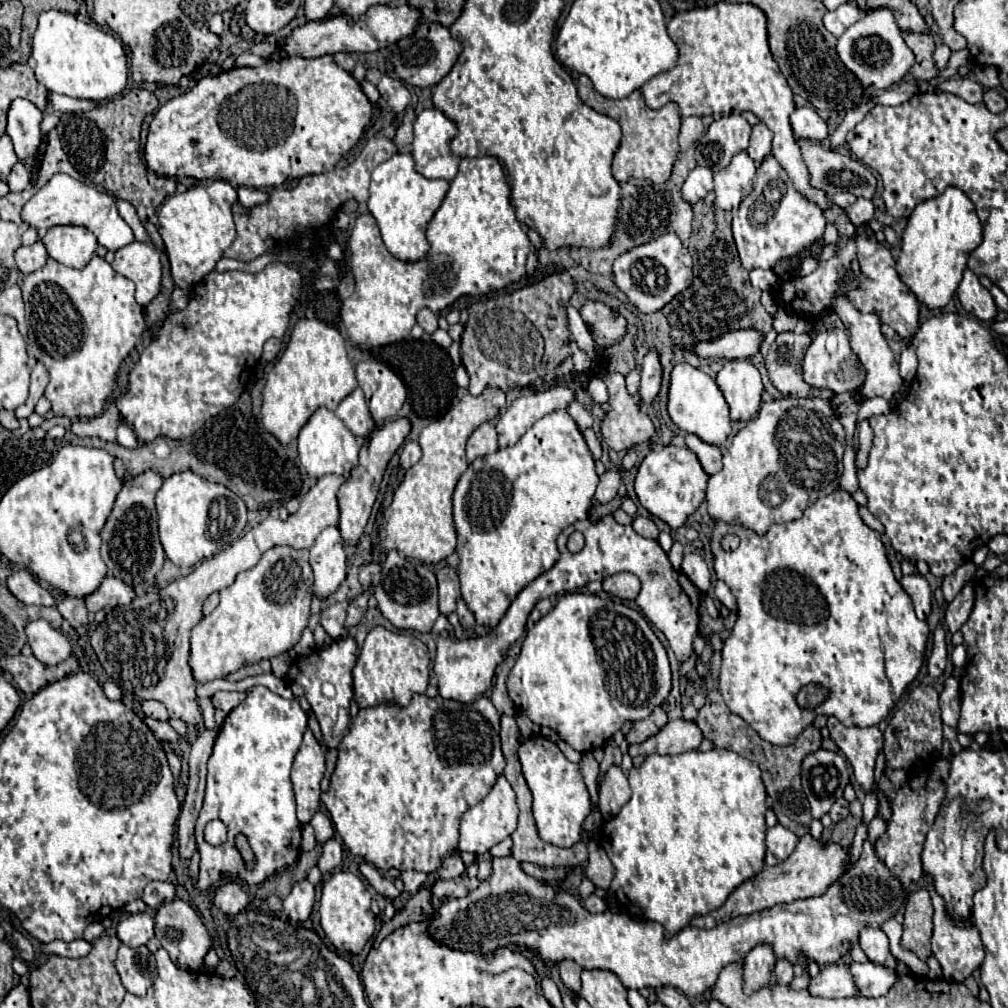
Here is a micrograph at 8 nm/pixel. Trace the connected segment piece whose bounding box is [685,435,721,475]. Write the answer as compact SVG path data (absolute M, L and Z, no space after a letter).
M685 435L685 447L697 455L697 459L707 475L713 475L719 471L719 467L721 467L719 447L711 447L711 445L703 443L697 435Z

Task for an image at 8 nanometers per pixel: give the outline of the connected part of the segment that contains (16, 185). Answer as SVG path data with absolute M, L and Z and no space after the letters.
M19 161L15 167L13 167L13 171L11 171L11 175L9 175L9 179L7 179L7 185L9 185L9 189L11 191L23 191L25 187L29 187L30 185L30 172L28 172L25 167L23 167L23 163Z

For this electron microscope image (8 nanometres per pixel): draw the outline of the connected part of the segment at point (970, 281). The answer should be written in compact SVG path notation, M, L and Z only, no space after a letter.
M965 269L963 281L957 289L957 297L963 309L967 313L973 313L977 319L993 319L997 315L997 307L991 293L979 283L979 277L971 269Z

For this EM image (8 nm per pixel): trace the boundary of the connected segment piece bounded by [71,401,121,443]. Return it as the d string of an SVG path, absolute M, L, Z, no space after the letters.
M113 401L107 403L105 411L93 419L79 419L77 423L71 425L71 431L77 435L77 437L99 437L103 441L111 441L111 443L117 443L117 427L121 423L121 417L119 417L119 409L115 407Z

